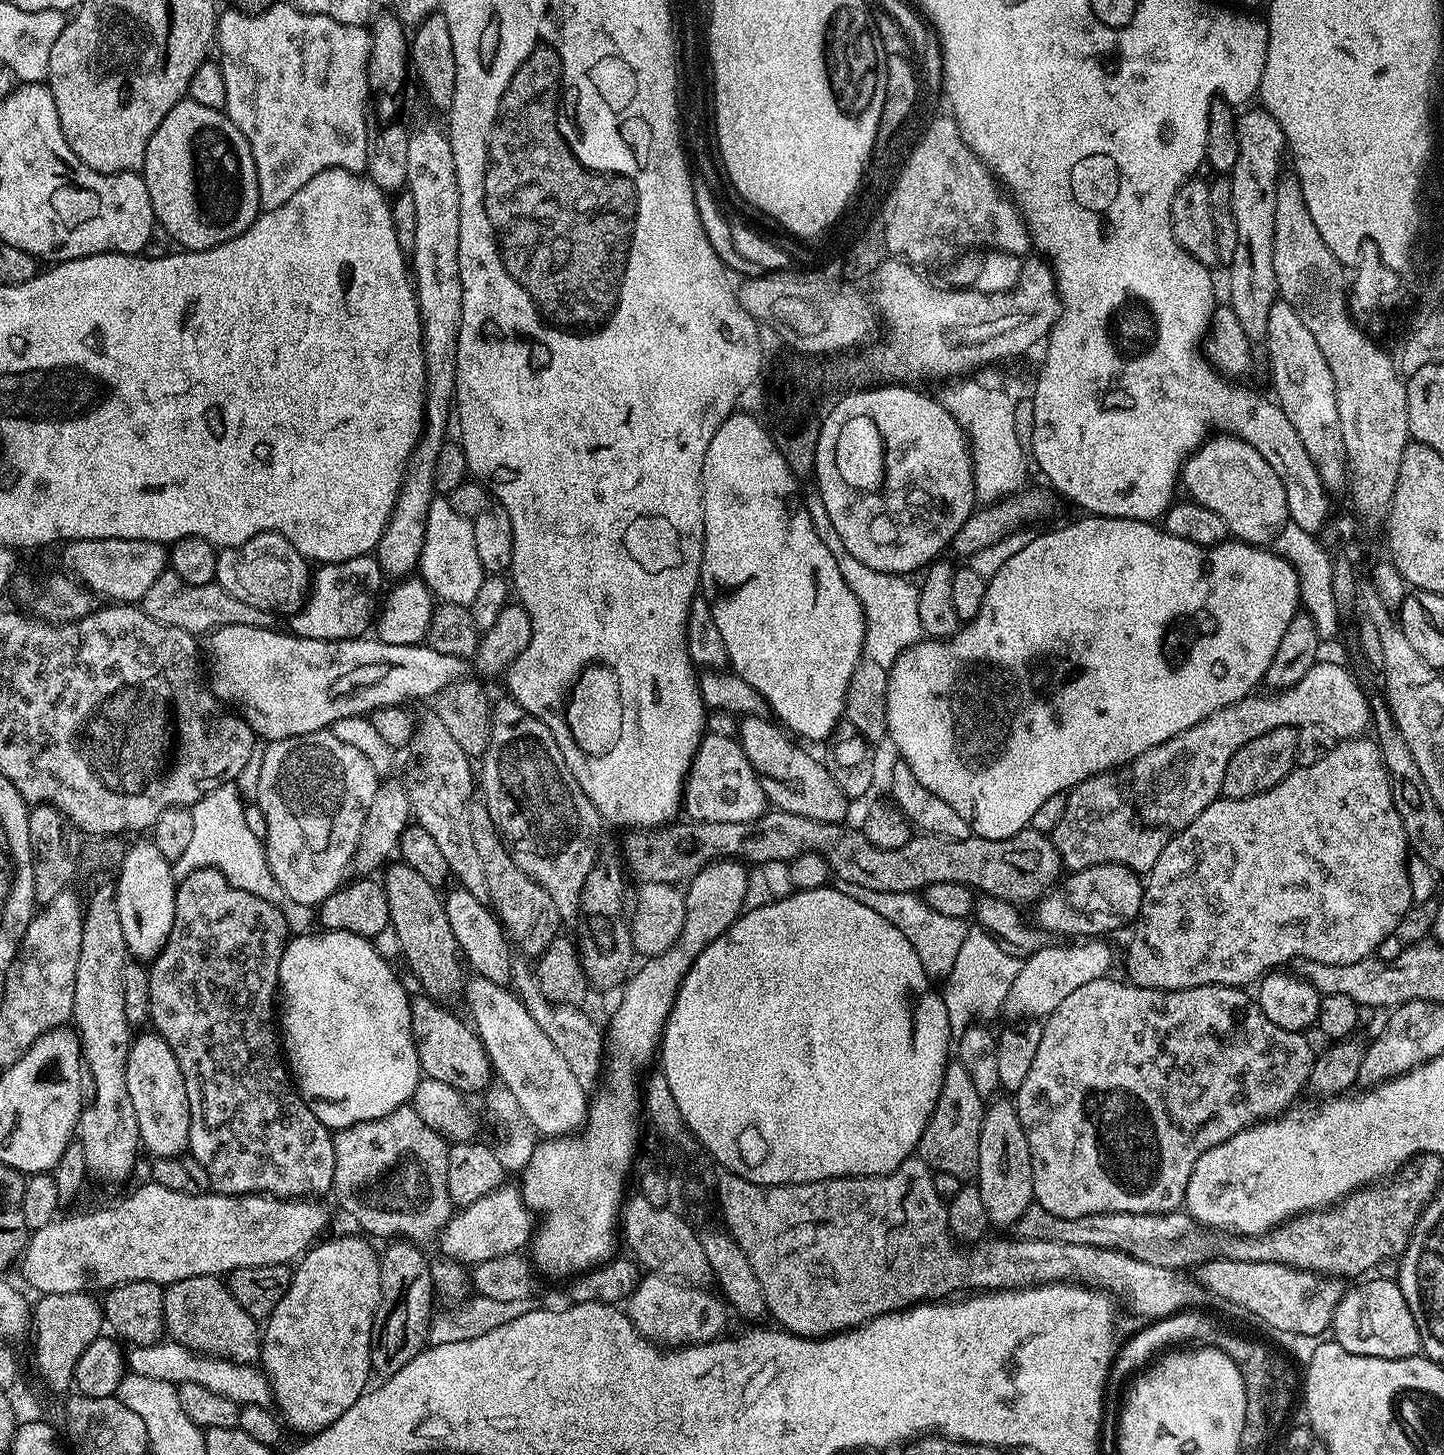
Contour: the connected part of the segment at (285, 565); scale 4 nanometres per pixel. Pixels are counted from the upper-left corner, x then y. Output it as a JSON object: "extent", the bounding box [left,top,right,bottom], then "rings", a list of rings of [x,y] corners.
{"extent":[215,532,309,614],"rings":[[[260,532],[240,545],[238,551],[235,548],[219,549],[215,583],[263,612],[293,614],[299,611],[309,593],[308,567],[309,561],[285,536],[277,532]]]}

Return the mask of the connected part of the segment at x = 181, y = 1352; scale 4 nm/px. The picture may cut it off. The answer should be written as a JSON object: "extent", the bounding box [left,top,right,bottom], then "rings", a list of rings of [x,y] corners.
{"extent":[126,1342,272,1406],"rings":[[[175,1342],[133,1347],[131,1351],[127,1353],[126,1364],[137,1376],[156,1378],[177,1386],[186,1382],[198,1382],[198,1386],[206,1386],[206,1390],[214,1390],[214,1394],[222,1394],[222,1398],[230,1398],[230,1402],[241,1406],[267,1405],[272,1400],[272,1383],[259,1367],[223,1360],[217,1356],[203,1356],[200,1352],[192,1352]]]}

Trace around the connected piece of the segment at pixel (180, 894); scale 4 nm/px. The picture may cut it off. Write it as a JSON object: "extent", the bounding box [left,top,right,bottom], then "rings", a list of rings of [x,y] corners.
{"extent":[148,868,336,1198],"rings":[[[199,868],[198,870],[191,872],[185,880],[181,880],[177,883],[176,897],[174,898],[174,926],[170,926],[170,934],[166,938],[162,950],[156,955],[156,959],[151,961],[150,967],[148,968],[148,977],[150,978],[150,1002],[148,1003],[150,1024],[157,1034],[168,1043],[170,1050],[174,1052],[174,1058],[178,1058],[178,1066],[182,1070],[182,1078],[184,1079],[184,1085],[186,1086],[186,1098],[190,1102],[188,1152],[202,1166],[202,1170],[206,1170],[209,1189],[222,1196],[251,1196],[253,1194],[263,1194],[265,1196],[279,1196],[281,1198],[318,1198],[322,1196],[322,1192],[326,1192],[326,1194],[332,1192],[334,1166],[336,1165],[334,1162],[334,1142],[332,1141],[333,1133],[322,1122],[318,1122],[318,1118],[314,1118],[310,1106],[306,1106],[306,1102],[300,1097],[300,1093],[294,1083],[293,1077],[290,1075],[289,1069],[282,1059],[282,1044],[278,1039],[278,1028],[274,1023],[274,1012],[272,1016],[272,999],[275,1001],[278,996],[280,963],[282,962],[284,947],[287,946],[289,939],[290,933],[286,926],[286,918],[282,914],[280,907],[276,904],[266,902],[266,898],[258,898],[258,894],[246,894],[246,890],[238,890],[236,886],[229,883],[228,879],[224,877],[217,868]]]}

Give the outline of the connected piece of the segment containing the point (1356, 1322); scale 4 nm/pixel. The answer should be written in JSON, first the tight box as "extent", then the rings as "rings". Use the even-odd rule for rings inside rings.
{"extent":[1330,1279,1421,1358],"rings":[[[1365,1279],[1363,1282],[1360,1282],[1360,1283],[1365,1282],[1365,1284],[1360,1284],[1357,1286],[1357,1288],[1349,1287],[1347,1289],[1347,1291],[1345,1291],[1343,1298],[1341,1298],[1341,1300],[1338,1304],[1338,1310],[1334,1314],[1334,1318],[1332,1319],[1332,1327],[1330,1329],[1331,1335],[1334,1337],[1336,1343],[1343,1346],[1346,1350],[1350,1350],[1350,1354],[1358,1354],[1359,1356],[1373,1356],[1374,1358],[1410,1358],[1411,1356],[1417,1355],[1417,1353],[1419,1353],[1421,1351],[1420,1335],[1418,1334],[1418,1326],[1414,1322],[1414,1314],[1410,1314],[1410,1306],[1406,1306],[1406,1298],[1402,1294],[1402,1290],[1400,1289],[1399,1283],[1397,1283],[1397,1281],[1395,1279],[1392,1279],[1392,1280],[1368,1280],[1368,1281],[1367,1280],[1368,1279]]]}

